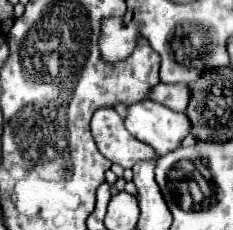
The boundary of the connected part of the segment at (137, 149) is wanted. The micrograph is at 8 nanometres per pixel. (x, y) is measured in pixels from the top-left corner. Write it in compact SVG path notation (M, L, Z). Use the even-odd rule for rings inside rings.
M99 108L93 114L91 132L93 132L93 140L99 148L99 152L107 160L111 160L113 164L119 164L123 168L133 168L133 164L139 160L157 158L153 154L153 148L139 142L137 138L133 138L127 132L123 118L113 108Z

